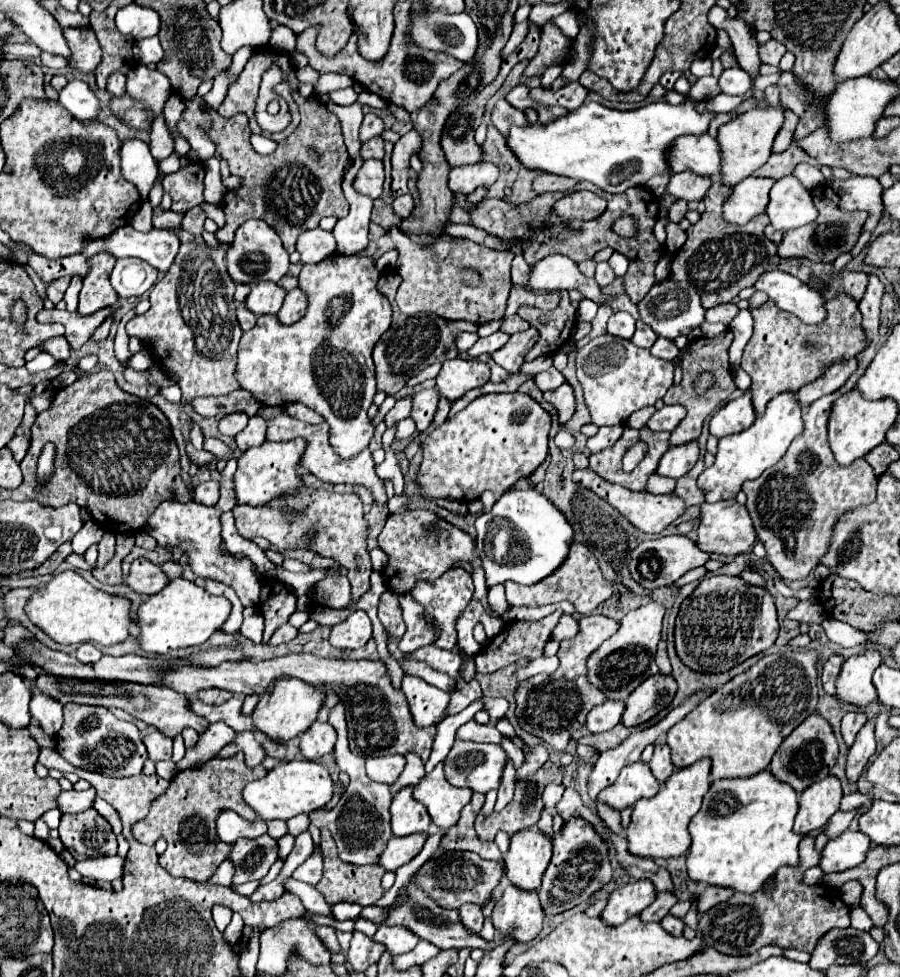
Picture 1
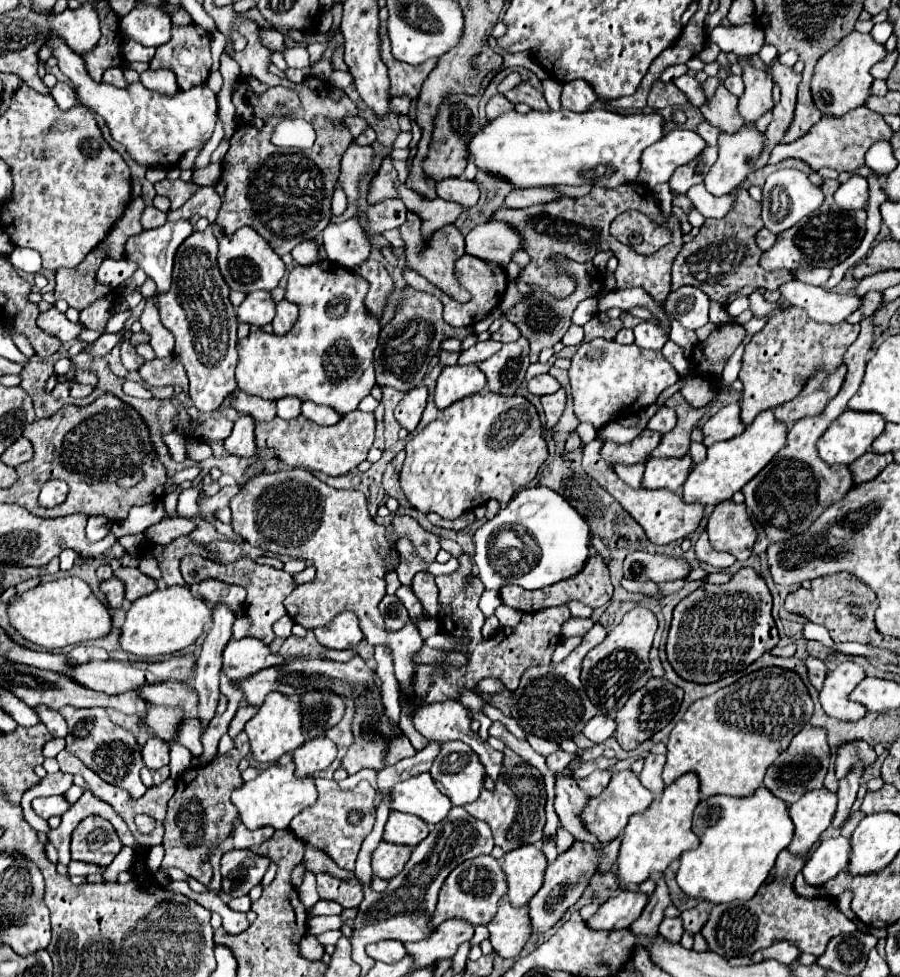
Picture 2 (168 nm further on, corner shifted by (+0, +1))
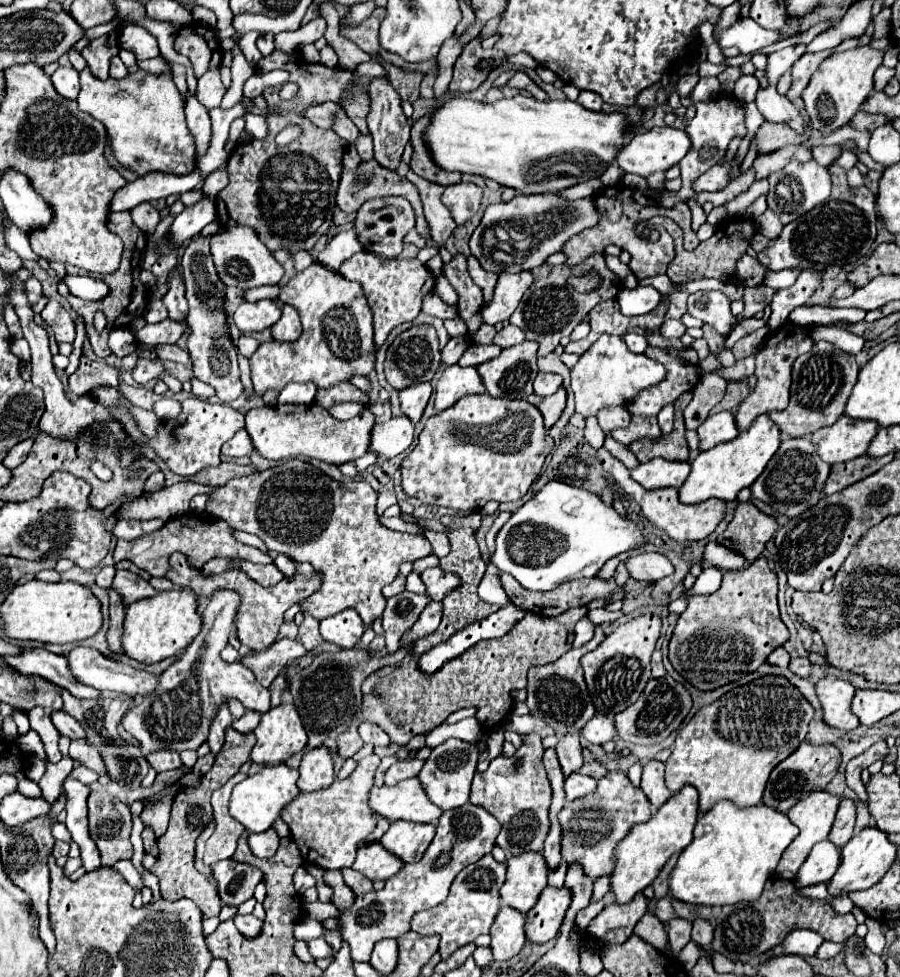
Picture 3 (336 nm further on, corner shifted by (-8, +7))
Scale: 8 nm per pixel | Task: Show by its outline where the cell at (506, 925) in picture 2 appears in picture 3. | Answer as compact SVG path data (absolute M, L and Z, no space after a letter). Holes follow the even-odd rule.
M501 907L491 925L491 953L495 961L513 959L525 943L525 915L517 909Z

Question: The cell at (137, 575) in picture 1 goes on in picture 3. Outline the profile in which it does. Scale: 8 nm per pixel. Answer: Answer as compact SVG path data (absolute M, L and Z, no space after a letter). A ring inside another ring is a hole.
M117 571L111 589L115 589L121 595L125 605L131 605L131 603L135 603L139 599L153 597L157 593L147 581L143 581L141 577L137 577L137 575L129 573L129 571Z

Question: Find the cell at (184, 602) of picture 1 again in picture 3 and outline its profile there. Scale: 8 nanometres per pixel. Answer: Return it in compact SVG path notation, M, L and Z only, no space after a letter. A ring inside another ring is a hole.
M173 589L157 593L155 597L149 599L141 599L127 607L121 645L127 657L151 665L167 657L179 655L199 631L201 631L201 615L197 613L197 597L193 597L193 591Z

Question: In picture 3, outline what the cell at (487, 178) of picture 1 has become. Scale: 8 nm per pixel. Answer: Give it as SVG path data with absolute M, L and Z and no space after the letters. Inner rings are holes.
M457 183L445 187L441 201L453 213L457 225L465 225L479 209L483 189L473 183Z

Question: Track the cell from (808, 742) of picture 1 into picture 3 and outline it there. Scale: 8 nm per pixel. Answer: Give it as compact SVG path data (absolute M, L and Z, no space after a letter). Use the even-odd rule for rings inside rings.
M803 741L795 753L791 753L785 761L781 761L773 769L761 803L779 811L779 813L789 811L797 801L801 801L809 793L825 789L825 785L835 777L839 761L841 761L841 753L837 753L837 749L833 749L833 745L815 747L815 745L809 745L807 741Z

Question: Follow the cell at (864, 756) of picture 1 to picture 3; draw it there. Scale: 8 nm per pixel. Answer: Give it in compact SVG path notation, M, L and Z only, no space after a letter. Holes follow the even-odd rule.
M843 799L839 803L839 811L827 839L835 847L843 847L853 837L853 825L855 825L855 803L851 799Z

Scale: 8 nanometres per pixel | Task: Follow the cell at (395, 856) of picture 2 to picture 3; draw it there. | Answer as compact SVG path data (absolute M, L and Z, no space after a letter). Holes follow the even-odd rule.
M369 843L359 847L357 859L351 865L351 869L363 873L371 881L377 881L377 879L387 881L401 867L403 867L401 861L397 861L397 857L393 857L391 853L385 853L385 849L381 849L381 843Z

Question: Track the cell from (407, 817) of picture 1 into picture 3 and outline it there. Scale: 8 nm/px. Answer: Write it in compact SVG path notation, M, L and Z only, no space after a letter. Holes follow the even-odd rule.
M397 821L381 837L381 845L403 863L417 863L421 861L433 837L435 825L413 825L407 821Z

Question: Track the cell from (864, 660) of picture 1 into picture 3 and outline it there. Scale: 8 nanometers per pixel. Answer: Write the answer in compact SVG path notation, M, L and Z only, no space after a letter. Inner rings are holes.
M833 675L821 677L815 683L815 693L823 707L823 721L829 727L851 731L859 727L857 717L849 713L849 701L855 695L855 687L849 681L841 681Z

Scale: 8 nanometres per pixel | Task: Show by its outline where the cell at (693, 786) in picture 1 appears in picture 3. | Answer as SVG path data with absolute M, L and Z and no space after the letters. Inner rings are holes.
M687 785L681 793L673 795L647 823L635 825L629 837L617 845L615 869L611 873L611 891L615 893L617 903L631 901L639 891L643 891L657 877L661 867L673 853L681 853L693 839L693 827L697 821L697 789Z

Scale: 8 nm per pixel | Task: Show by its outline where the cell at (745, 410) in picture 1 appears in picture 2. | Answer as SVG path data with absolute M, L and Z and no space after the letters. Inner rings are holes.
M739 403L733 405L725 405L719 413L715 413L705 425L703 425L703 443L709 447L717 441L725 441L725 439L733 439L737 435L741 435L745 431L745 425L741 423L739 417Z

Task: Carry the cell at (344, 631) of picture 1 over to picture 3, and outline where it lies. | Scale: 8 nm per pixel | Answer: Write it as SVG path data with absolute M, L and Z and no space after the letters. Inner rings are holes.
M345 609L333 617L321 621L321 637L329 643L339 645L341 649L355 647L365 631L365 623L359 613L353 609Z

